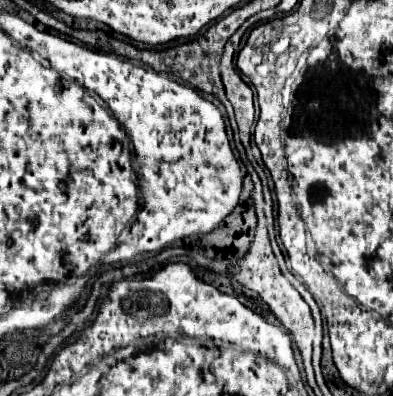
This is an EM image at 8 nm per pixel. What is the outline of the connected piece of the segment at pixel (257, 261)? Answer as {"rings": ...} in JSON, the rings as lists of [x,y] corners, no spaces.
{"rings":[[[254,183],[256,187],[256,195],[254,195],[254,201],[256,201],[256,215],[258,215],[258,229],[256,229],[256,237],[250,245],[250,251],[244,259],[240,259],[234,267],[234,279],[238,283],[242,283],[244,287],[256,291],[262,301],[270,307],[270,311],[276,315],[276,319],[288,329],[288,333],[292,335],[298,351],[302,353],[302,361],[304,361],[304,367],[312,367],[312,337],[314,337],[314,321],[312,321],[312,315],[310,315],[310,307],[304,303],[304,299],[300,297],[300,293],[288,283],[288,279],[280,273],[278,269],[278,261],[273,253],[272,247],[270,247],[270,241],[268,241],[268,229],[266,229],[266,217],[264,217],[264,211],[262,211],[262,205],[264,205],[264,199],[262,199],[262,185],[260,183]]]}

